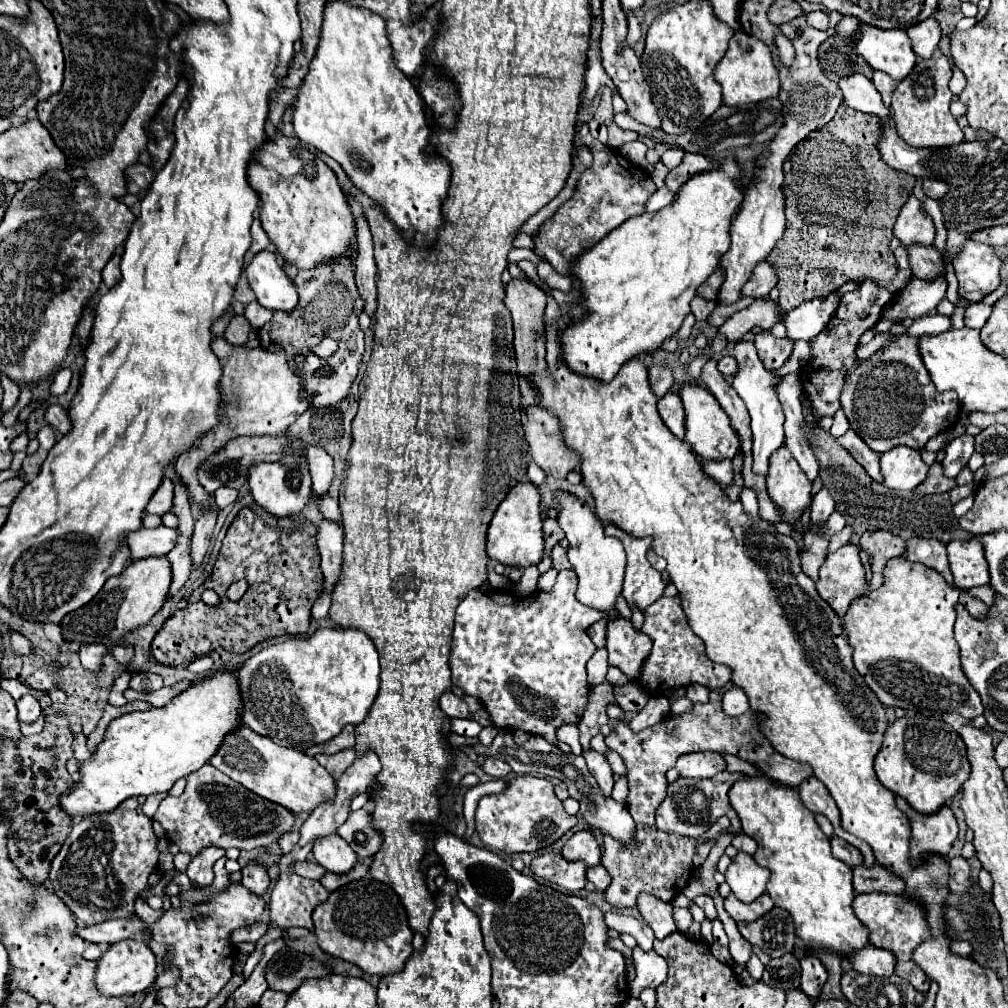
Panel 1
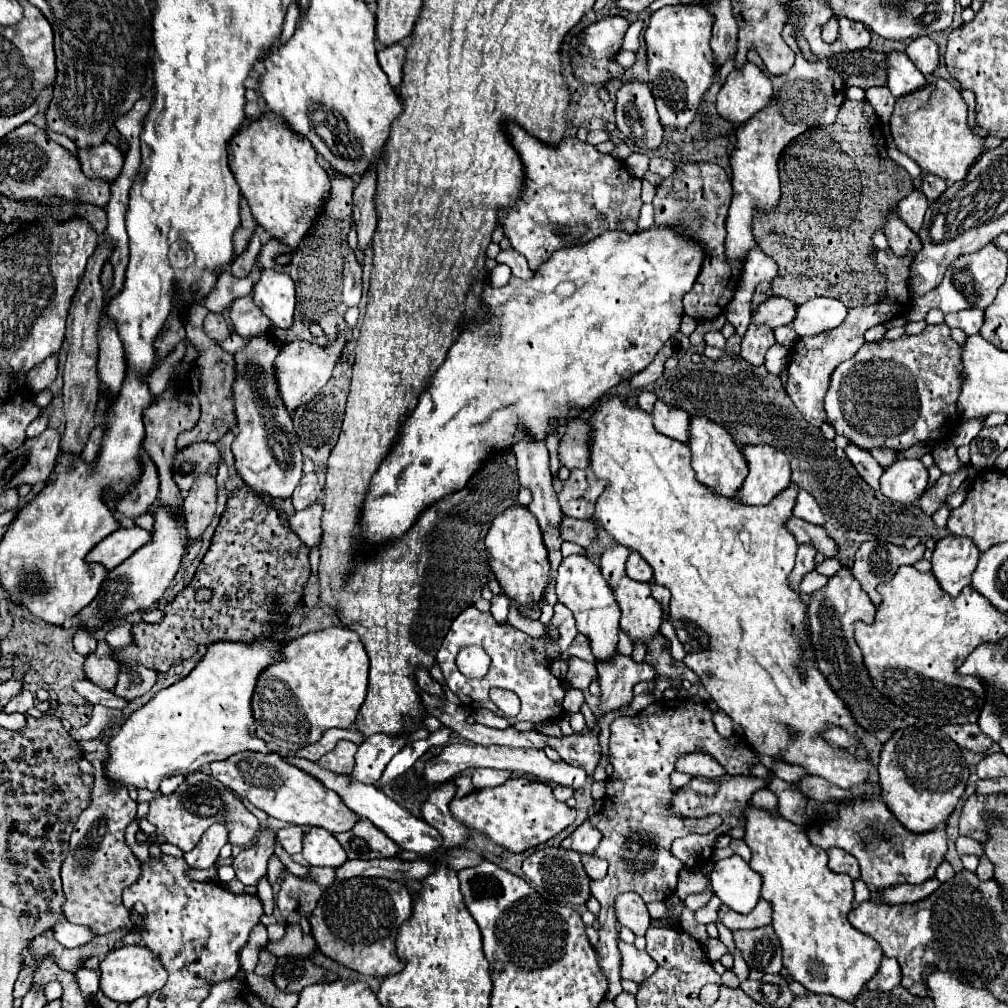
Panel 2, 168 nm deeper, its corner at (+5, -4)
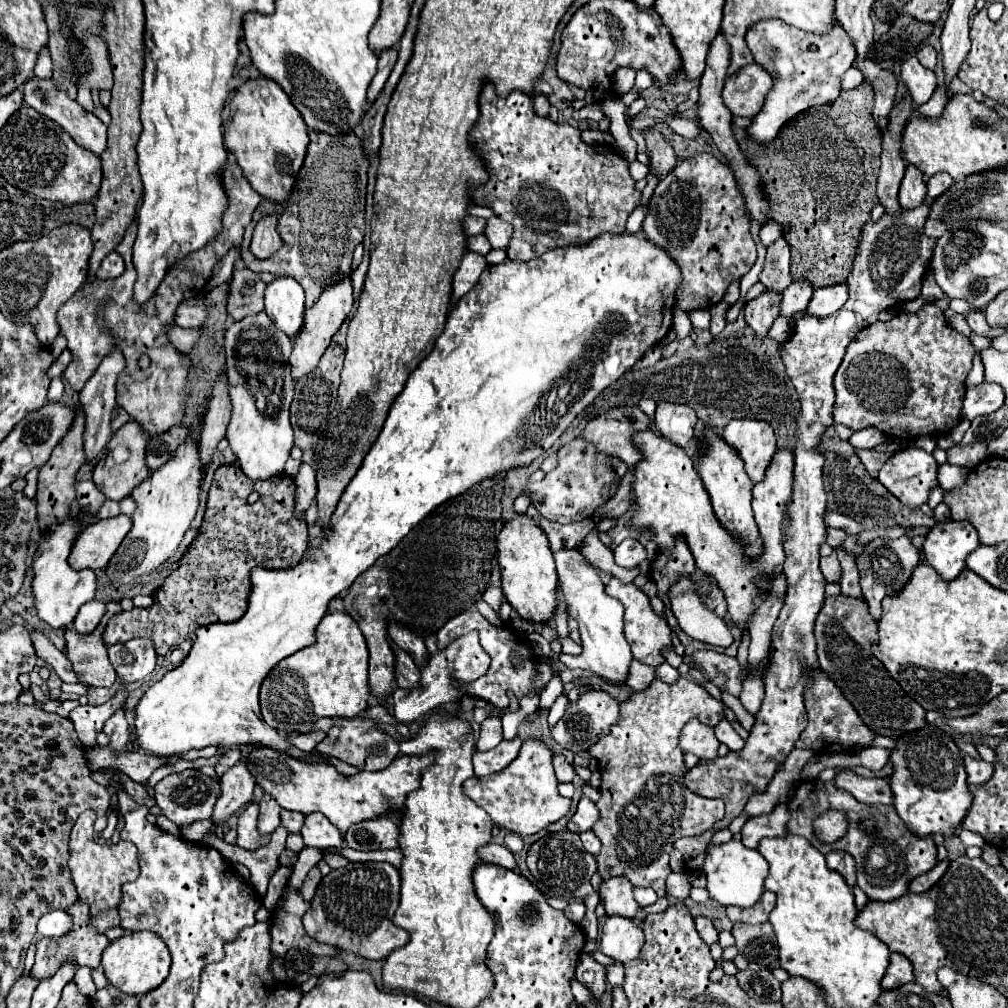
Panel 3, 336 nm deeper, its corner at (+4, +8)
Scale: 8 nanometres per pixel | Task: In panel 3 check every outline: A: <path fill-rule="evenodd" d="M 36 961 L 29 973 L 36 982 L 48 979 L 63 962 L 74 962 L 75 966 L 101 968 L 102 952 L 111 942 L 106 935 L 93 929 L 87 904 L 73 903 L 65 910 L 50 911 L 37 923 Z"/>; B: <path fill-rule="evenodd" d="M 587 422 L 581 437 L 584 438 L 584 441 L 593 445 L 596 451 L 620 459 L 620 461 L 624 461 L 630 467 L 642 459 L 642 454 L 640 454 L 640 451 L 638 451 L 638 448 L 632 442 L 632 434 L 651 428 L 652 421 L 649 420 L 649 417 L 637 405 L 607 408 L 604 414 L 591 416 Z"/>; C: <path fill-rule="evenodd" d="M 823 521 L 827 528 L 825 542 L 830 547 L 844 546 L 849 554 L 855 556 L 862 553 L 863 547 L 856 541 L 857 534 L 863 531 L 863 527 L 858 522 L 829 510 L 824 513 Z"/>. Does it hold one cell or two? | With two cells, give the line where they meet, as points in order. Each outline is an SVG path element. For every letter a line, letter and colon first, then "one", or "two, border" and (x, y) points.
A: two, border (64, 910), (72, 919), (71, 929), (65, 934), (55, 937), (38, 937)
B: one
C: two, border (827, 528), (840, 528), (856, 536)

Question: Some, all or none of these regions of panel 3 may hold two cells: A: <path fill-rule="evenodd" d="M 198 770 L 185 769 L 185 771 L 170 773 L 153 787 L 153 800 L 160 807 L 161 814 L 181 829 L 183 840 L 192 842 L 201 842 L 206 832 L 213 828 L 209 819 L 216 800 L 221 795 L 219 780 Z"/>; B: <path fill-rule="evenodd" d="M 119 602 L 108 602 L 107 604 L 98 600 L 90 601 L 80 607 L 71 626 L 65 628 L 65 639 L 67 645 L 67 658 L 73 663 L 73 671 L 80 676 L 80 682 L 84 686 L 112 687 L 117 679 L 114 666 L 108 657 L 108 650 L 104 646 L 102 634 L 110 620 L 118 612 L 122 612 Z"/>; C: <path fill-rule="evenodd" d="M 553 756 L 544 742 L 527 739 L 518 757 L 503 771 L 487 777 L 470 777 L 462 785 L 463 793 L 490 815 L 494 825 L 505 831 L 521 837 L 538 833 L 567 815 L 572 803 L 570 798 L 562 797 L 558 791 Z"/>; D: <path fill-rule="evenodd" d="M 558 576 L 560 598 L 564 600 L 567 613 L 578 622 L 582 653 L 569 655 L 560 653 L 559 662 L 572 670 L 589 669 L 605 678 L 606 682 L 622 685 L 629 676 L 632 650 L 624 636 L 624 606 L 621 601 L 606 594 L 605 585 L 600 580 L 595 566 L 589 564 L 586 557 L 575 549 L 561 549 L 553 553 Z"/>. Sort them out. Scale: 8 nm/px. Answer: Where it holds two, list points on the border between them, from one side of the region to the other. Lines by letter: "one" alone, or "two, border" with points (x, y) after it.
A: two, border (208, 820), (198, 820), (181, 829)
B: two, border (106, 604), (103, 615), (95, 628), (87, 634), (81, 634), (71, 626)
C: one
D: one

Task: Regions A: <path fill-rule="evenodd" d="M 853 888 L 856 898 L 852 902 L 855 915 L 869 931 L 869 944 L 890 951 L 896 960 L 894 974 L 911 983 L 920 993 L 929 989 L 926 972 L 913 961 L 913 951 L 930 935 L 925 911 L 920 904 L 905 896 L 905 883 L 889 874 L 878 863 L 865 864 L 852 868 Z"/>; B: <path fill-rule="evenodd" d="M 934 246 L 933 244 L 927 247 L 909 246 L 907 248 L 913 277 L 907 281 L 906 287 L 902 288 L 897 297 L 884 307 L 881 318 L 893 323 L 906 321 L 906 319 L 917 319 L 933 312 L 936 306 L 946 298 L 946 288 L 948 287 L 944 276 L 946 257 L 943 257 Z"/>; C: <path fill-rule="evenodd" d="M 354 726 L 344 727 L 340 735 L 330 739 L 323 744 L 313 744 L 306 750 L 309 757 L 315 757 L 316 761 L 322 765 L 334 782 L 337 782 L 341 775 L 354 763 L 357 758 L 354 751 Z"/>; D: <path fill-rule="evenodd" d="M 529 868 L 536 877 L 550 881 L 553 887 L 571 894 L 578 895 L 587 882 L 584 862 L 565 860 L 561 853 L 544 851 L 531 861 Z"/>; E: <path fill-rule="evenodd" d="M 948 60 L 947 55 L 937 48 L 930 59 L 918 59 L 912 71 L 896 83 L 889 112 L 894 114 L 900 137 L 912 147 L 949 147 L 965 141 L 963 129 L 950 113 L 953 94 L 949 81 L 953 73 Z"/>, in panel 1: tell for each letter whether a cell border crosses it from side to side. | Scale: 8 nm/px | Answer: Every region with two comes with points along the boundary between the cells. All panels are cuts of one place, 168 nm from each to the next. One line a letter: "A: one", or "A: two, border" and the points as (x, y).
A: two, border (856, 894), (876, 891), (901, 893), (903, 895)
B: two, border (943, 275), (934, 281), (925, 281), (915, 276), (913, 277)
C: two, border (352, 749), (340, 750), (333, 754), (320, 752), (315, 756)
D: one
E: one

